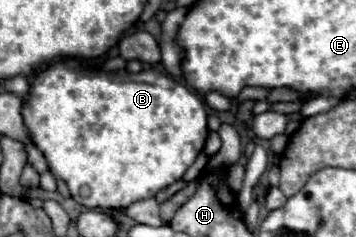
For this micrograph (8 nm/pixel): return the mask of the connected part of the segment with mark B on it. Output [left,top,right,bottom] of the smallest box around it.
[23,59,209,209]

